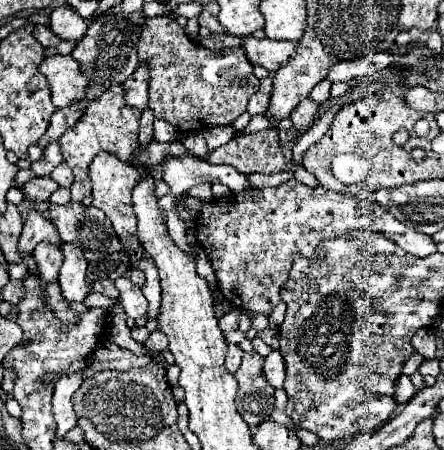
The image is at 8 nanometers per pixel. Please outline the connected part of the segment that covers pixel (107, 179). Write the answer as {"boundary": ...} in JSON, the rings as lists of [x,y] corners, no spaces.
{"boundary":[[[100,152],[92,164],[90,164],[90,180],[92,180],[92,198],[94,198],[94,206],[100,208],[114,224],[114,230],[120,238],[120,242],[130,248],[129,257],[132,267],[129,271],[129,277],[132,282],[139,287],[142,287],[145,283],[145,275],[138,268],[138,261],[142,259],[144,248],[141,246],[141,242],[136,239],[136,216],[134,216],[134,210],[132,210],[132,190],[134,186],[144,178],[144,172],[136,166],[130,166],[122,160],[118,160],[114,154],[108,154],[108,152]]]}

